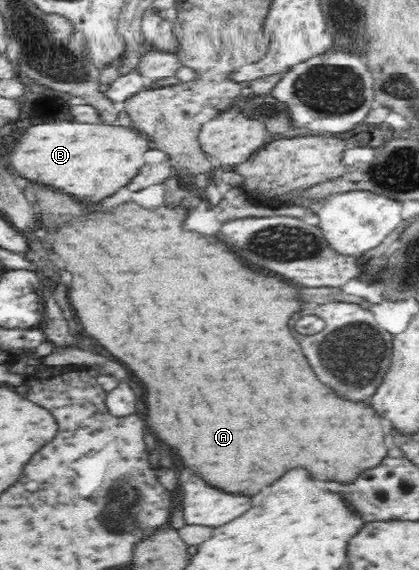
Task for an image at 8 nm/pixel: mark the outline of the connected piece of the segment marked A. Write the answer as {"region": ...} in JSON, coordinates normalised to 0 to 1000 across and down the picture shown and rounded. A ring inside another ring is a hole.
{"region":[[[64,316],[55,340],[60,344],[69,340],[79,347],[74,363],[81,363],[81,379],[86,379],[88,405],[81,412],[88,414],[88,425],[98,432],[112,432],[112,418],[126,418],[126,425],[117,428],[122,442],[141,449],[150,463],[160,463],[155,474],[174,484],[174,495],[165,498],[165,533],[174,547],[184,551],[189,568],[212,589],[222,589],[251,614],[260,614],[270,625],[298,635],[346,670],[346,681],[351,681],[346,709],[351,709],[351,719],[360,723],[351,726],[356,733],[351,740],[360,744],[360,751],[375,758],[384,772],[408,779],[432,796],[432,804],[456,825],[489,832],[499,846],[518,846],[518,853],[537,853],[537,860],[585,860],[585,867],[609,867],[632,849],[656,846],[671,832],[680,832],[690,818],[737,818],[737,825],[747,825],[757,839],[776,839],[776,842],[780,839],[842,842],[847,839],[842,832],[852,832],[862,821],[895,818],[924,796],[914,770],[914,747],[890,712],[871,704],[838,705],[833,698],[809,695],[795,681],[785,681],[780,674],[761,670],[761,663],[752,663],[742,639],[723,625],[718,607],[709,593],[695,586],[690,568],[685,568],[690,558],[704,547],[714,547],[723,537],[714,523],[718,509],[690,498],[690,488],[671,488],[671,481],[642,481],[642,474],[613,474],[613,467],[604,467],[599,460],[580,460],[551,439],[527,404],[508,404],[508,411],[480,411],[480,404],[461,404],[461,396],[451,396],[451,365],[437,365],[437,361],[413,365],[375,361],[356,368],[346,361],[327,361],[322,354],[294,354],[227,379],[224,354],[196,354],[153,333],[110,326],[98,319]]]}

